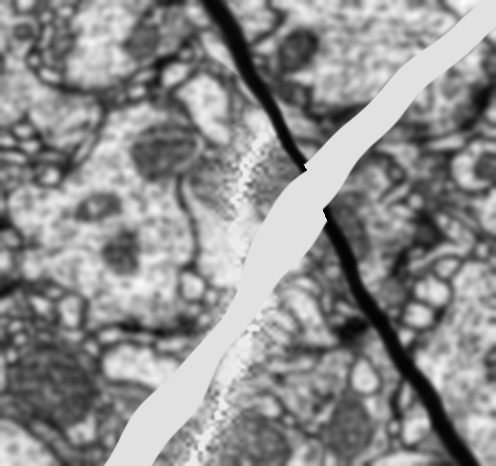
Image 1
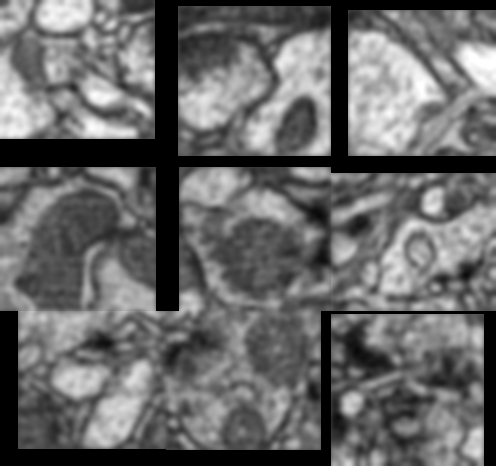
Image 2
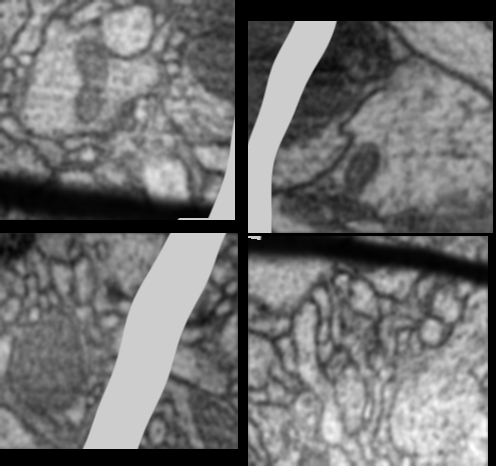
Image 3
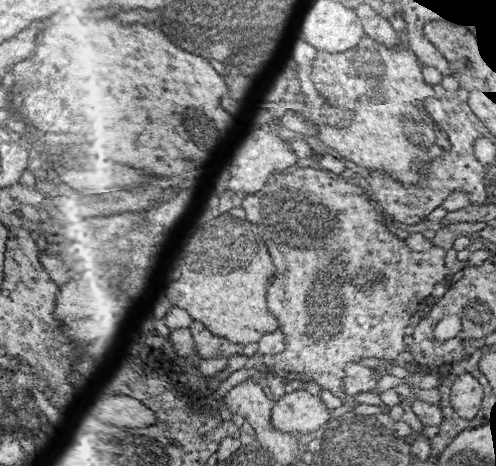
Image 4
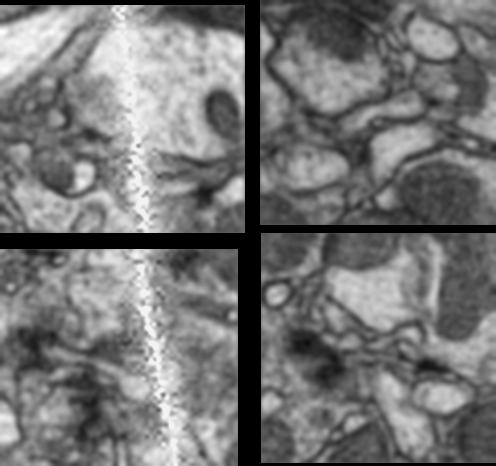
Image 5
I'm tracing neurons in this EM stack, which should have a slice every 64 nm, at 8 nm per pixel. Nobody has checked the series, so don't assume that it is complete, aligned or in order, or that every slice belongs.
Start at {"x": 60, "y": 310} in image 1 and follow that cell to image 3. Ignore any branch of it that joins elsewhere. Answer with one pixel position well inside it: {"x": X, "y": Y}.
{"x": 85, "y": 282}

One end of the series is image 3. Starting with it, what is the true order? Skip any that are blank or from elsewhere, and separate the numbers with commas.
3, 1, 4, 5, 2

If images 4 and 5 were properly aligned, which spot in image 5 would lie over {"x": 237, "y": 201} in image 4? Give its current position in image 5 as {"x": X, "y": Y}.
{"x": 366, "y": 196}

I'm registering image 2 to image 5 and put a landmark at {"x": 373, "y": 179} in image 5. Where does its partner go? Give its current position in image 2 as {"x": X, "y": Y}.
{"x": 138, "y": 201}

